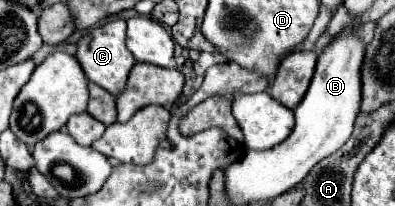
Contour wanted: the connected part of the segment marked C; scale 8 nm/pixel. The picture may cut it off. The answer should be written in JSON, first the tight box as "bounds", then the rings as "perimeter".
{"bounds":[77,20,135,96],"perimeter":[[[113,20],[107,22],[95,30],[91,30],[89,34],[85,34],[79,42],[77,42],[77,60],[81,62],[83,72],[87,74],[87,78],[95,84],[99,84],[101,88],[105,88],[109,94],[119,96],[121,90],[125,90],[127,86],[127,76],[135,64],[133,54],[127,50],[125,46],[125,34],[127,34],[127,26],[125,20]]]}

